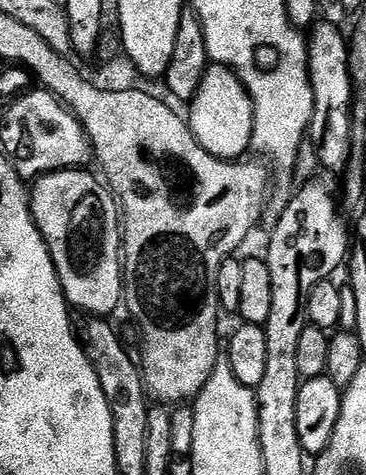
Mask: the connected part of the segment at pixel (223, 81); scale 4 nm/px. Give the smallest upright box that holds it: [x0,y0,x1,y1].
[187,65,253,161]

